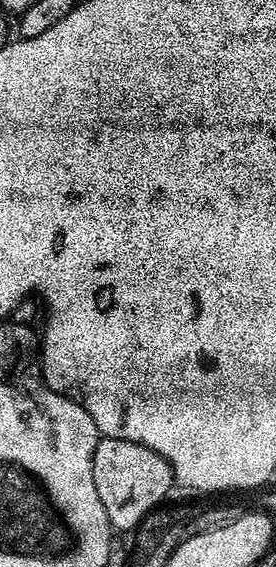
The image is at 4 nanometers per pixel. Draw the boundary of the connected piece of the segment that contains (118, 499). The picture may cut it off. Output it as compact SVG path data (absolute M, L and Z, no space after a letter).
M101 437L94 448L94 484L113 531L132 532L174 487L170 464L158 452L130 440Z

